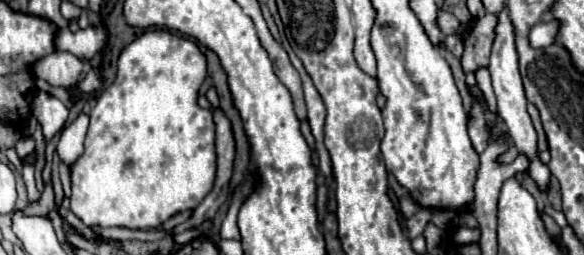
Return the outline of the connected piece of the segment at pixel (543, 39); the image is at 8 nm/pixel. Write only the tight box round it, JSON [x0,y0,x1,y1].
[529,19,559,49]

